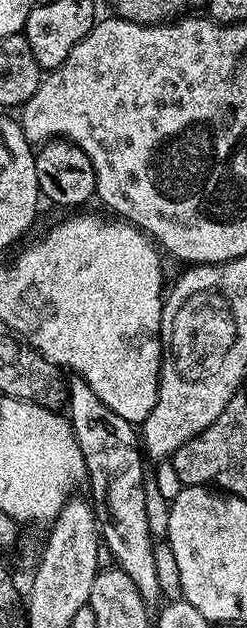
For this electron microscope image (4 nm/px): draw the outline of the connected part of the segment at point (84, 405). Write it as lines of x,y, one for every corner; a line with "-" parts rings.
72,376
70,380
65,385
65,409
68,409
66,412
69,414
71,430
81,447
87,468
85,481
91,484
89,501
94,506
102,544
111,553
112,562
123,569
129,579
133,579
133,587
137,587
141,599
148,606
158,606
163,592
157,580
157,567
153,564
156,542
151,541
147,489
143,486
145,457
141,452
140,434
132,422
121,419
117,411
109,411
109,407
101,403
97,391
93,391
85,379

